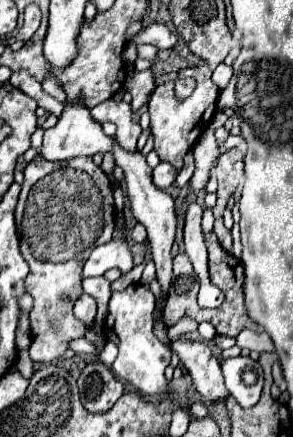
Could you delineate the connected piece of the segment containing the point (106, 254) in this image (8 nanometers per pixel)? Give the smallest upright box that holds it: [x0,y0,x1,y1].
[82,221,134,277]

